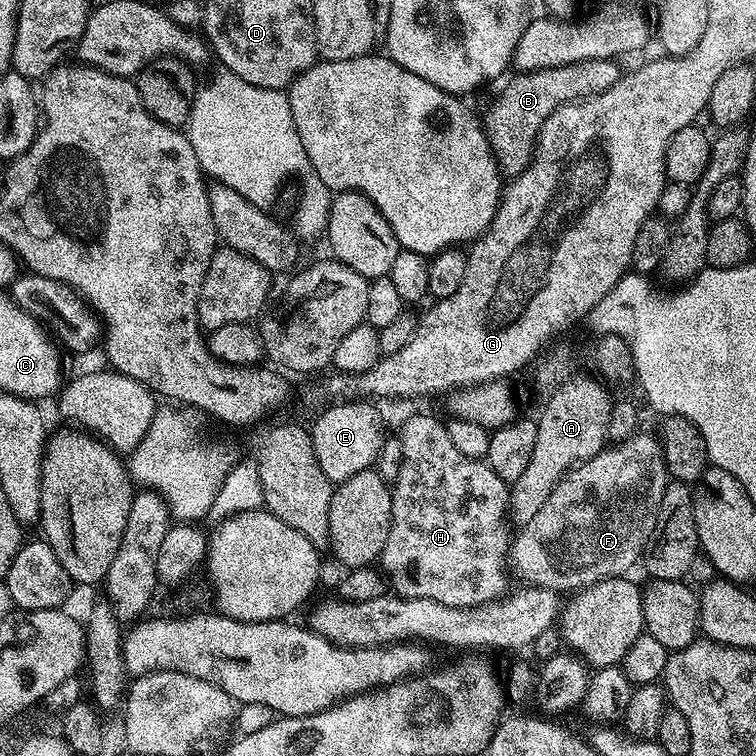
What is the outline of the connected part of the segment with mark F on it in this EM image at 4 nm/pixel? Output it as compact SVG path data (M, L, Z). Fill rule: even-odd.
M637 434L619 446L605 447L592 460L569 469L563 479L557 481L542 510L534 514L530 522L522 524L520 534L514 538L515 568L517 566L528 579L525 581L529 585L552 588L561 594L583 590L600 580L623 577L627 573L624 571L638 564L647 549L656 525L658 506L669 483L668 468L655 435Z

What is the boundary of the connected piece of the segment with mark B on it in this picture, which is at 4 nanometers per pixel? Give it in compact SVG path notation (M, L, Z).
M615 59L584 60L558 66L556 69L513 75L513 80L501 90L500 97L493 102L492 109L488 112L488 120L486 119L488 141L496 153L501 173L508 178L521 176L532 165L532 157L536 155L536 141L540 138L540 131L546 118L550 118L550 114L554 114L554 110L558 110L563 104L574 104L578 100L587 100L590 96L597 96L610 90L610 86L617 84L622 75L622 69L618 65L620 64Z

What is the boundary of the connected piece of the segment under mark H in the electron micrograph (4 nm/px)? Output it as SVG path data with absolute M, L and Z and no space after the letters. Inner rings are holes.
M412 416L398 429L402 442L402 466L392 488L390 534L378 564L386 573L391 591L405 600L428 598L442 606L474 608L499 601L509 591L510 485L498 478L498 474L494 474L484 460L471 460L462 454L462 450L457 450L454 442L450 442L450 434L446 434L444 426L443 419Z

